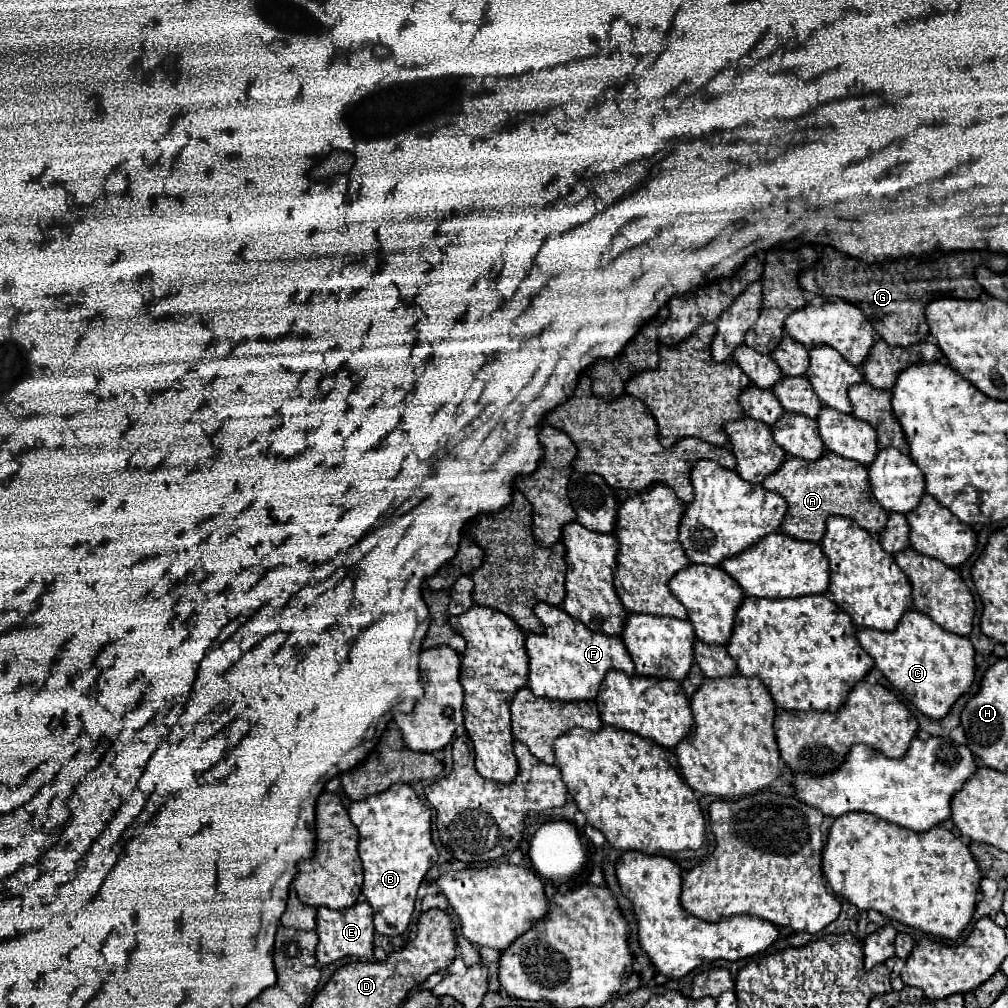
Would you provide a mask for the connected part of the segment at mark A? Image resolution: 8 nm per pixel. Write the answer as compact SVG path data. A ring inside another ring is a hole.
M825 451L817 461L785 457L781 467L763 479L763 487L787 499L787 513L779 531L793 539L815 543L821 541L825 533L825 519L829 515L849 517L871 533L881 533L887 523L887 511L881 509L881 505L877 505L875 497L869 493L865 465L843 459L831 451Z

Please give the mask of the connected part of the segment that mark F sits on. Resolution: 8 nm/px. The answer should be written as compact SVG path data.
M537 603L535 615L543 623L543 633L527 633L527 655L529 655L529 679L527 685L537 697L563 699L563 701L581 701L595 699L599 685L609 669L625 671L627 675L635 673L633 661L617 635L605 635L587 629L581 621L571 619L563 609Z

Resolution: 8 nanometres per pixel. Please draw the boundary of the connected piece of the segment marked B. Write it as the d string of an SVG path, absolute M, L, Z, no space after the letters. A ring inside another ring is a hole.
M395 783L383 793L351 803L349 817L359 831L359 857L365 873L361 893L375 911L375 931L397 937L409 925L419 883L437 861L437 849L431 841L431 811L407 783Z

